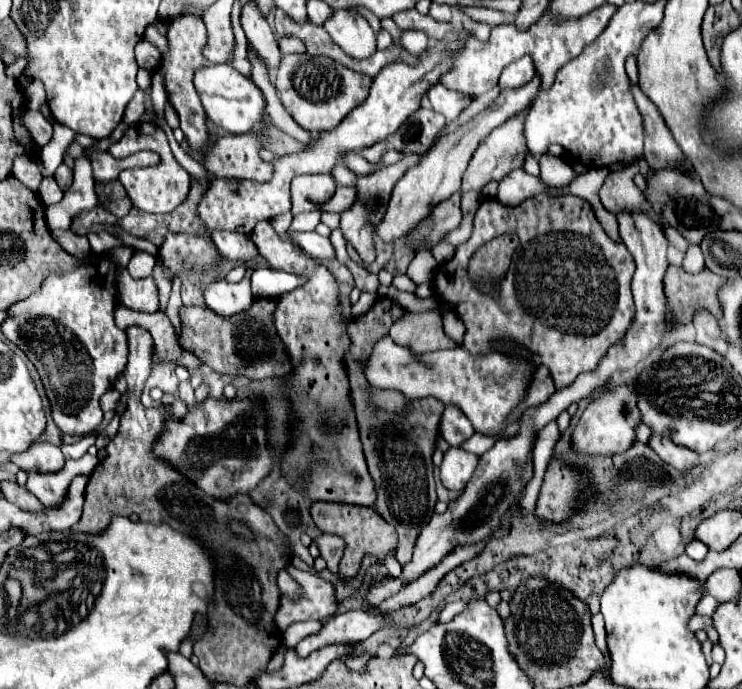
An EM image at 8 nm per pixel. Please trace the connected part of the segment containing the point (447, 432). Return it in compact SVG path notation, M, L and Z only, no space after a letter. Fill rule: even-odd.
M447 405L439 423L439 433L451 447L461 447L463 441L467 441L475 433L475 429L469 419L461 411L457 411L455 405Z

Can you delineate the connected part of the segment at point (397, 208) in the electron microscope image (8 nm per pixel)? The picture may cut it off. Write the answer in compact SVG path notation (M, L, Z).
M535 75L529 83L525 83L525 87L501 89L499 97L485 109L485 113L479 113L471 121L459 125L457 129L443 133L435 141L435 145L423 155L423 159L417 165L413 165L409 171L405 171L405 175L395 185L387 213L385 213L383 221L377 225L377 235L387 243L409 235L409 231L413 227L417 227L419 221L423 221L425 217L431 215L431 209L437 203L441 203L449 195L457 193L457 187L461 185L463 171L467 169L469 159L471 159L473 151L477 149L477 145L481 143L481 139L485 139L495 127L503 125L507 119L513 119L519 113L523 113L525 109L529 109L531 103L535 101L539 89L541 89L541 77L539 75Z

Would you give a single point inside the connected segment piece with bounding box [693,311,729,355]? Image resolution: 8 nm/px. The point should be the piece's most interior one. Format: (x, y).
(709, 333)

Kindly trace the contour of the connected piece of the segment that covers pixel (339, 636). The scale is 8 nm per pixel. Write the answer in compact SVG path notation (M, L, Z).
M349 611L343 615L331 617L317 635L309 635L303 641L299 641L295 651L299 657L305 657L325 645L365 641L373 633L381 631L383 627L391 627L391 625L393 621L387 617L377 617L369 611Z

